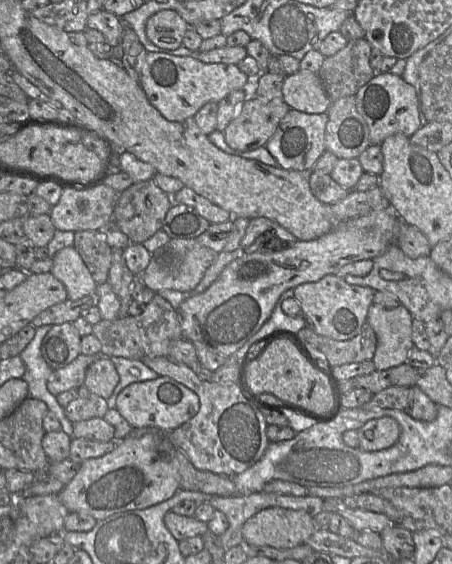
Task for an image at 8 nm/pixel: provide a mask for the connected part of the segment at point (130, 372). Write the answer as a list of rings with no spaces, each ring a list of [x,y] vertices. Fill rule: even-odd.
[[[110,357],[119,374],[119,382],[112,395],[106,399],[109,409],[115,409],[118,394],[128,385],[135,382],[153,380],[159,377],[155,371],[146,366],[141,360],[132,360],[124,357]]]

